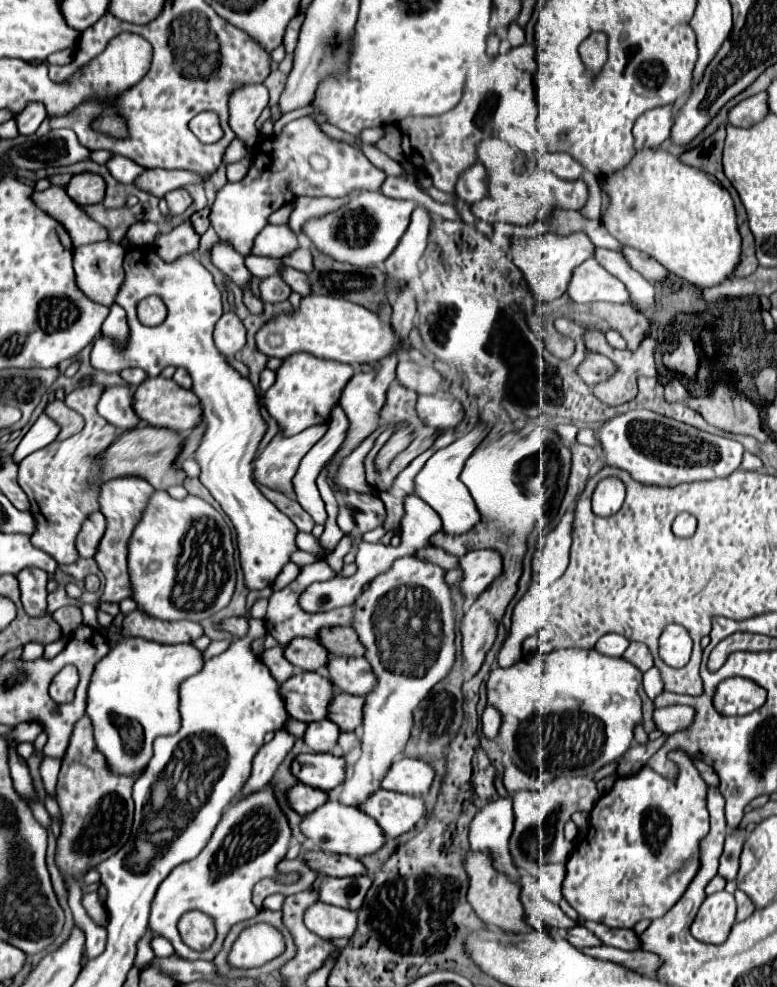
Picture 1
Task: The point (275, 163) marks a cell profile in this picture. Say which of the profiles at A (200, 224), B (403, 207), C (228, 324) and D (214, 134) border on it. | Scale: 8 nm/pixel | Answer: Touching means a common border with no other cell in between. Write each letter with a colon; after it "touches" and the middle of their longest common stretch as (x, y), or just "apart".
A: touches (208, 216)
B: touches (364, 191)
C: apart
D: apart

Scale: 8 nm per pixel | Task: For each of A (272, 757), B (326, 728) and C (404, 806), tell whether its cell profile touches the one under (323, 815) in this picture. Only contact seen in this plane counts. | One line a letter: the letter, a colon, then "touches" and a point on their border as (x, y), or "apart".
A: apart
B: apart
C: touches (375, 821)

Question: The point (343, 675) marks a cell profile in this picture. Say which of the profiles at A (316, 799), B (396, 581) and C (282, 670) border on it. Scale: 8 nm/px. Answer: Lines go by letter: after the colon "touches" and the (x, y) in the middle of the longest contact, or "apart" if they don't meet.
A: apart
B: touches (373, 671)
C: apart

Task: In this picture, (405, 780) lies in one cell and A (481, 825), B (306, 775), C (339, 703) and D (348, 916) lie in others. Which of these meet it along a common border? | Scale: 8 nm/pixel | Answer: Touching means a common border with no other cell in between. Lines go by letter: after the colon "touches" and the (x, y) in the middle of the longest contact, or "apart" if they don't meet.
A: apart
B: apart
C: apart
D: apart

